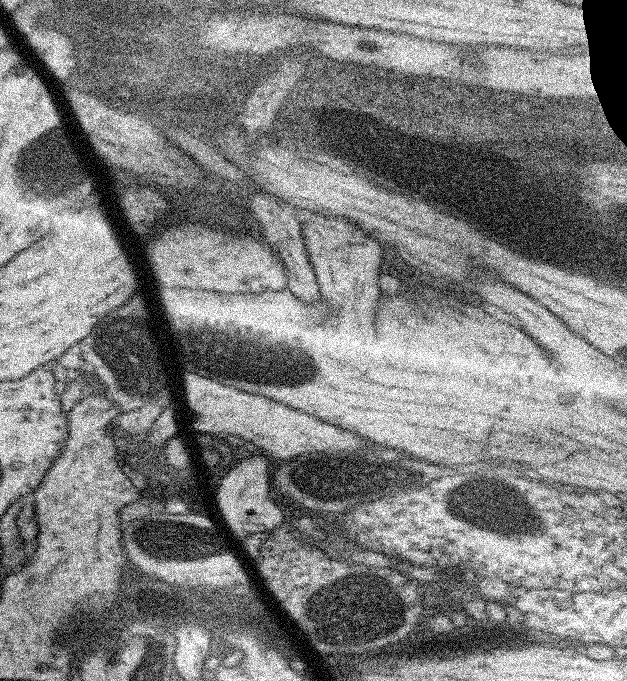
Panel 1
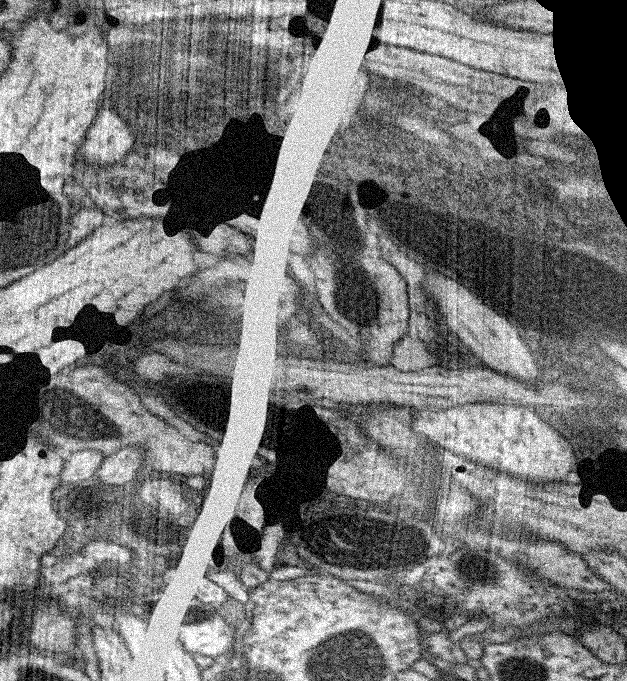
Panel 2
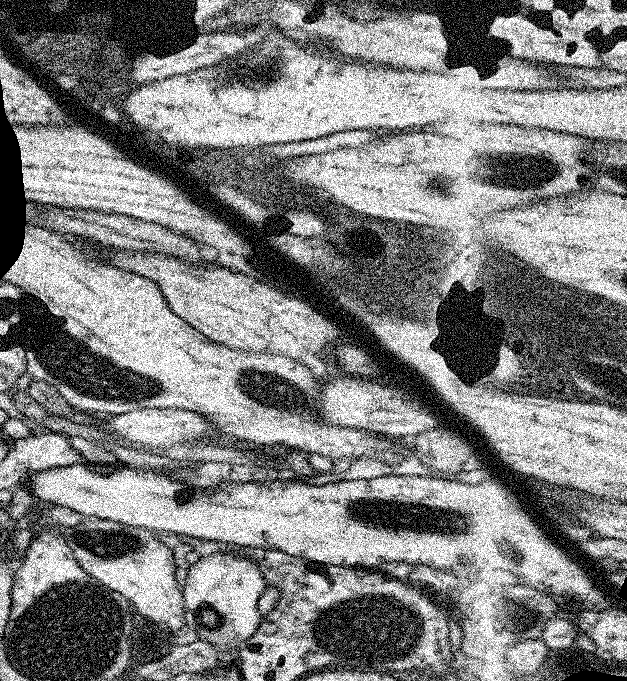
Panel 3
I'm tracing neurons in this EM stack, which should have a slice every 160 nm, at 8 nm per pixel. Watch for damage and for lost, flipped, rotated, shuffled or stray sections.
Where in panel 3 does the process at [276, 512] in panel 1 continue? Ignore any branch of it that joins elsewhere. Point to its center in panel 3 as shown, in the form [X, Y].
[221, 593]

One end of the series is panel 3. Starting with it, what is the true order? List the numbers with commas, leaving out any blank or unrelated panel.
3, 1, 2

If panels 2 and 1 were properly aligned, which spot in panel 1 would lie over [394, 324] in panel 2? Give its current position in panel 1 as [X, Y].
[371, 250]

